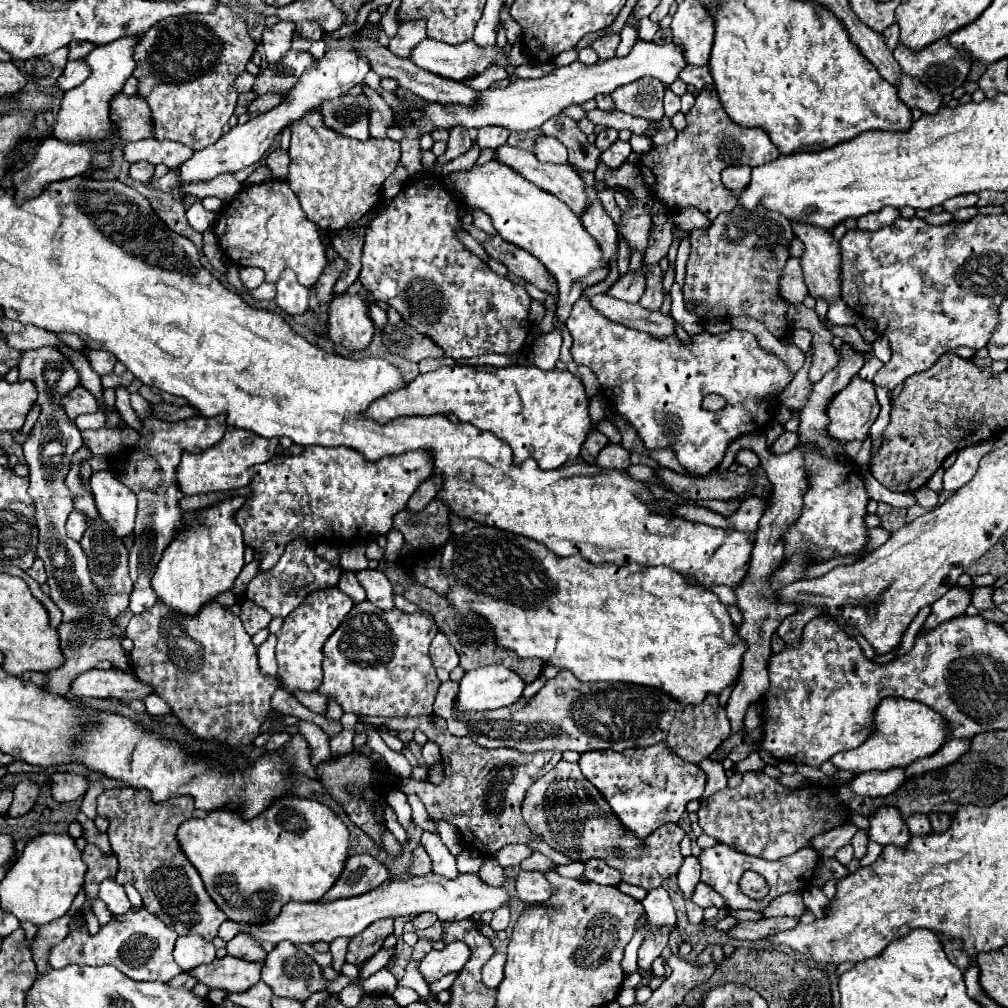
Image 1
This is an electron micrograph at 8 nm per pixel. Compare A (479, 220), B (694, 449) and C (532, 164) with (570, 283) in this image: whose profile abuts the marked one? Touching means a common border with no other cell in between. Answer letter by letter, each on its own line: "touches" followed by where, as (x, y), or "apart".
A: touches (489, 217)
B: touches (571, 308)
C: touches (539, 186)

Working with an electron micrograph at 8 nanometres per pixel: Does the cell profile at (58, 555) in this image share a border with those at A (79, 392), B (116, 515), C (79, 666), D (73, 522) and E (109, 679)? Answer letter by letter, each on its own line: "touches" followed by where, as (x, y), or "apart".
A: touches (63, 405)
B: apart
C: touches (92, 628)
D: touches (65, 529)
E: apart

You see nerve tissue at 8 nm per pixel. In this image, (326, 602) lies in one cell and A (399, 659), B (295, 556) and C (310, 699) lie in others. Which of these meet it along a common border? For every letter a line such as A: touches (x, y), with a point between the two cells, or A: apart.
A: touches (323, 646)
B: touches (307, 596)
C: touches (303, 690)

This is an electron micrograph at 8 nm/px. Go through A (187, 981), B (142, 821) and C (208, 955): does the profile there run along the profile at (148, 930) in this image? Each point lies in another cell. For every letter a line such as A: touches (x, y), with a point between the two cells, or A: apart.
A: touches (175, 976)
B: touches (161, 921)
C: touches (173, 955)

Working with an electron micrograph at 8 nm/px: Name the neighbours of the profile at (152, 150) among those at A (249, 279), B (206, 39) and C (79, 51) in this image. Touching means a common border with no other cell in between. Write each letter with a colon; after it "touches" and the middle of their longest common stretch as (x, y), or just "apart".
A: apart
B: touches (174, 141)
C: apart

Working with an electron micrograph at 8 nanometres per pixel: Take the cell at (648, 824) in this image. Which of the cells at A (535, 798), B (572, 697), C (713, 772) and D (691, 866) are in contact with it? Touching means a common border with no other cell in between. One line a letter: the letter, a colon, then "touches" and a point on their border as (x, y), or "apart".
A: touches (630, 829)
B: touches (644, 747)
C: touches (706, 778)
D: apart

